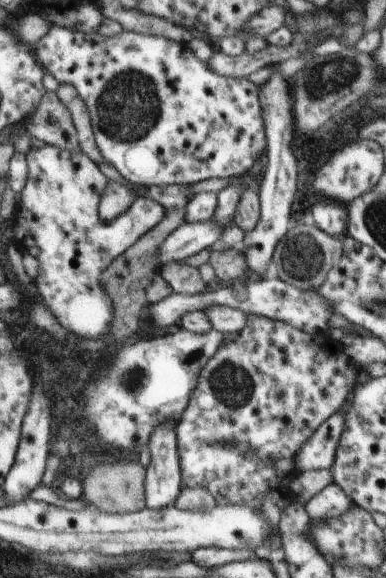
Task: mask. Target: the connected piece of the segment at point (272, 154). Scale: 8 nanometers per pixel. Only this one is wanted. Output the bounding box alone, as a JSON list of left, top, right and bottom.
[239,73,298,282]

